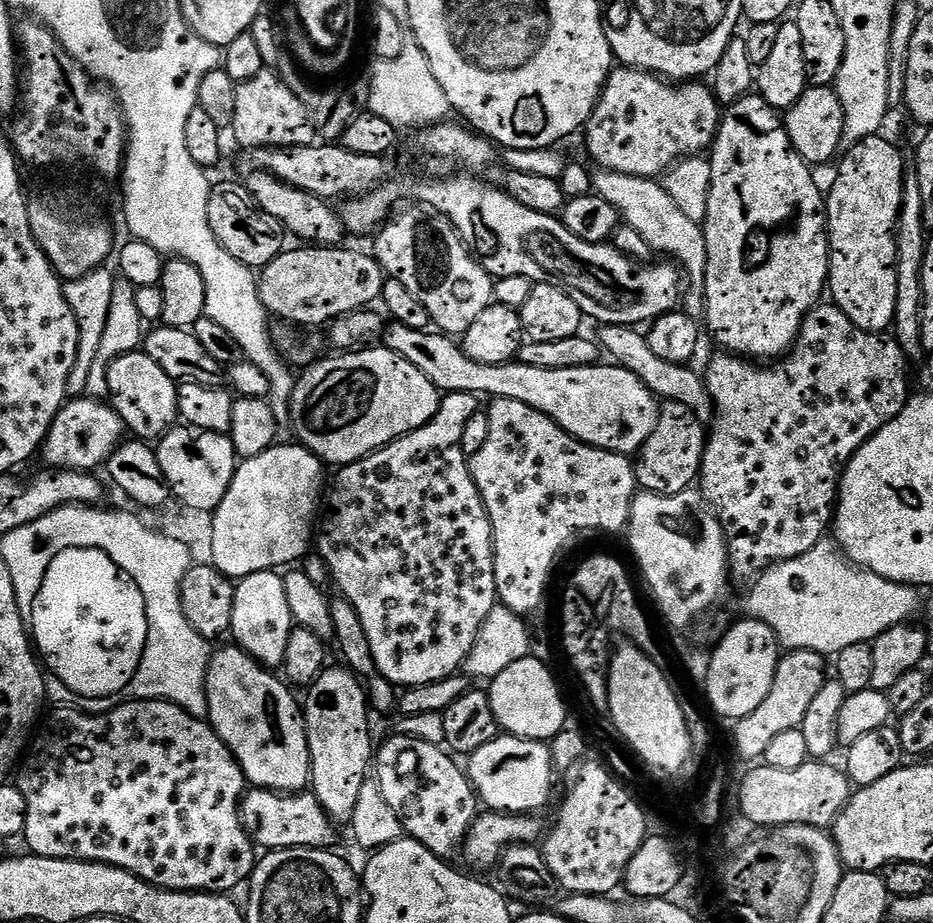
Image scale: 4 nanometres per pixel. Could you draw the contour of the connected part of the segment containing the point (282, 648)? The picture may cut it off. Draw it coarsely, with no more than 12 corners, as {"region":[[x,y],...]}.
{"region":[[279,571],[236,584],[230,636],[269,670],[294,638]]}

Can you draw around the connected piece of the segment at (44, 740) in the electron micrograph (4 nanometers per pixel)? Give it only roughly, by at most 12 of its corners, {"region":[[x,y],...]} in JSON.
{"region":[[167,700],[60,708],[27,851],[228,894],[244,771]]}

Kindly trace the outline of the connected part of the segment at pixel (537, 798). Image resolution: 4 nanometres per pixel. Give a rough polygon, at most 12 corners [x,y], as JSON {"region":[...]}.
{"region":[[501,734],[467,757],[494,812],[532,814],[552,796],[552,749]]}

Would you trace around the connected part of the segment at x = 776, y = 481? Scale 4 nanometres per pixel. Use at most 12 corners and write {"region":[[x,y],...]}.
{"region":[[832,302],[787,355],[719,355],[698,488],[731,575],[806,554],[908,404]]}

